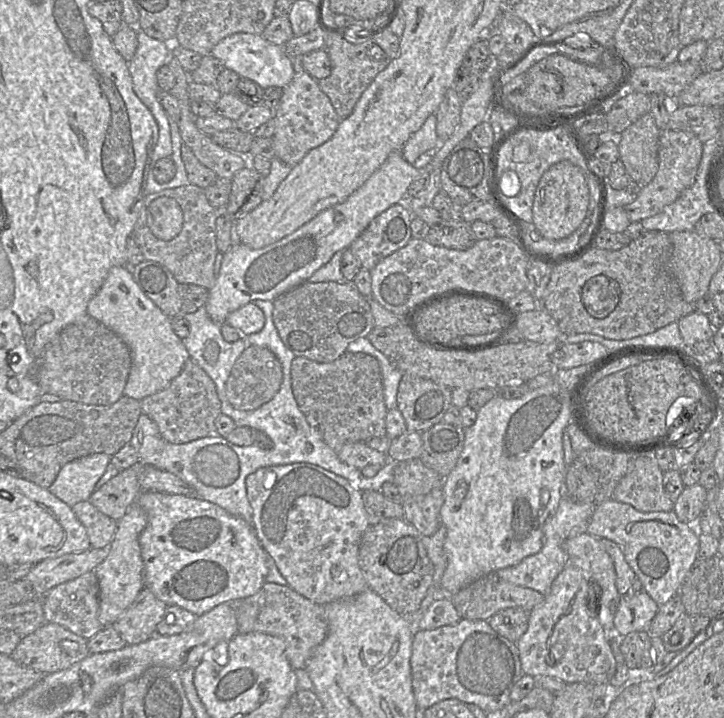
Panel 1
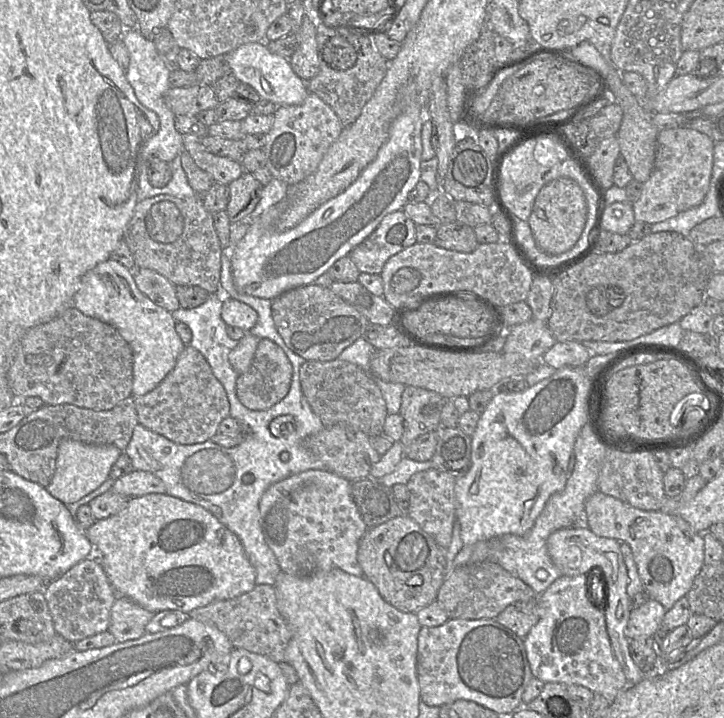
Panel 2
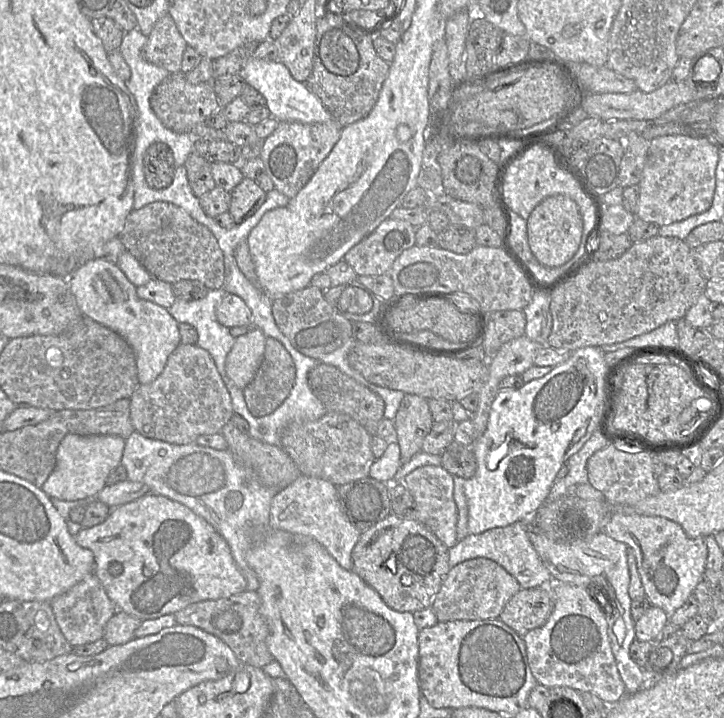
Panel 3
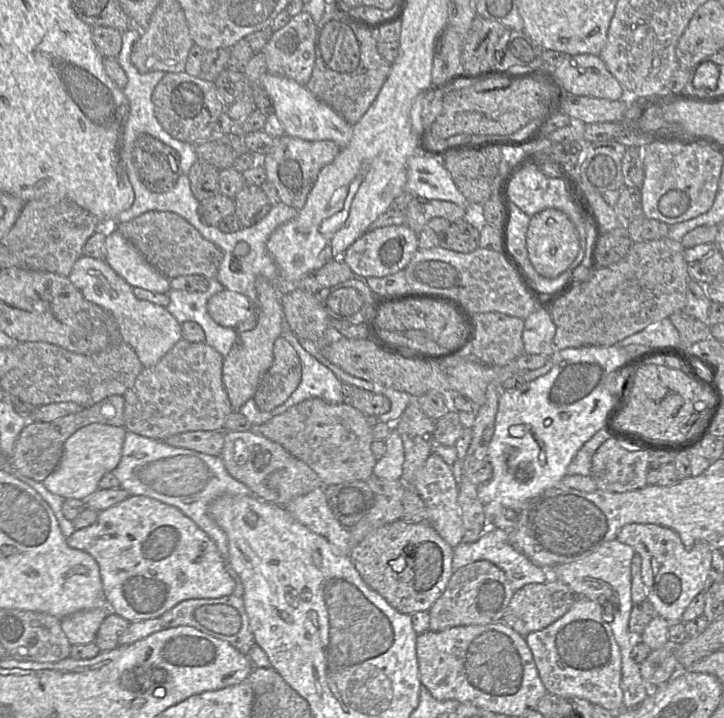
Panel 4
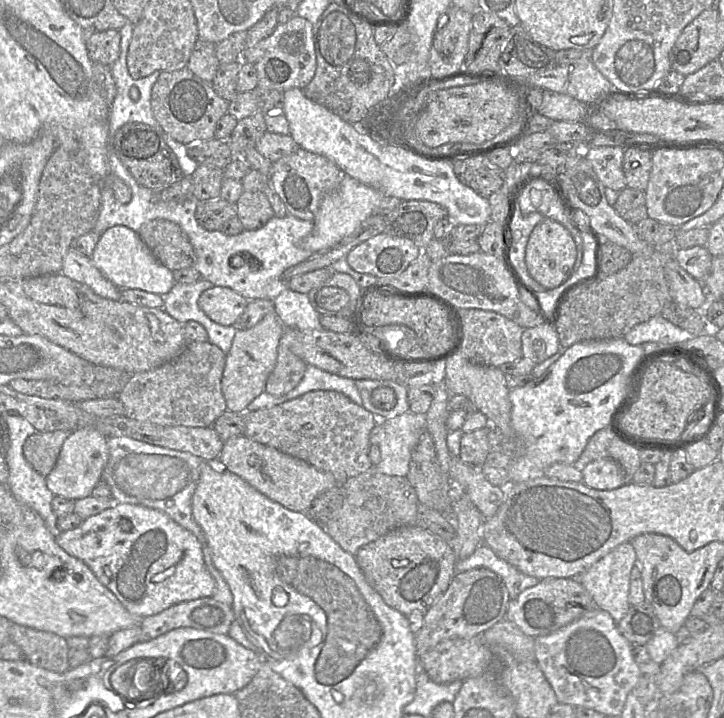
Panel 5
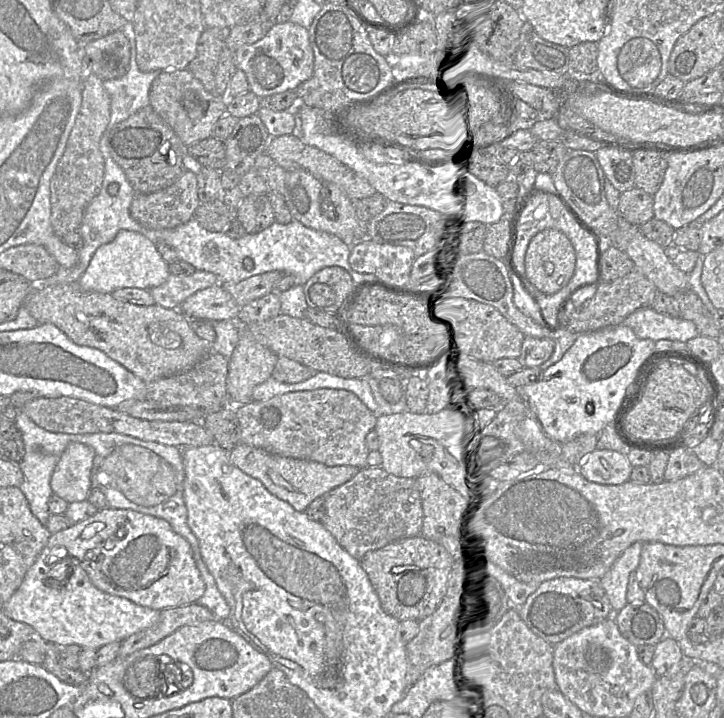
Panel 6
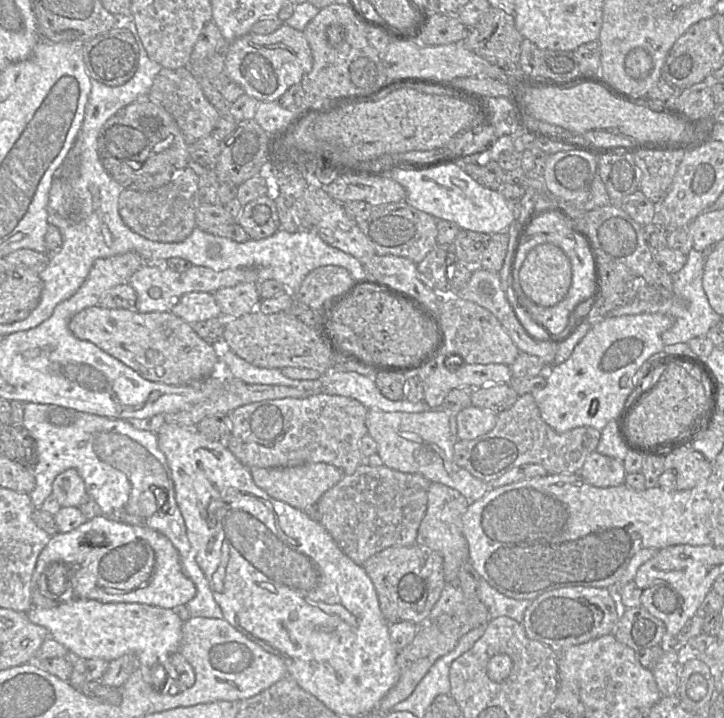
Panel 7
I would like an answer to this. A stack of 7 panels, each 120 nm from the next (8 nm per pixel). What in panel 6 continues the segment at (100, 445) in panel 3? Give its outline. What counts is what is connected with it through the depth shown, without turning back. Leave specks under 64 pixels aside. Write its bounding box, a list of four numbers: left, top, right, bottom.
[50,442,94,504]

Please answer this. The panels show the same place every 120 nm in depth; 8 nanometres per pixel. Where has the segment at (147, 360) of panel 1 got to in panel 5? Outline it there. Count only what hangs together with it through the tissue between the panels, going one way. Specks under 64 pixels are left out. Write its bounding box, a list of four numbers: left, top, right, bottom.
[61,250,121,301]

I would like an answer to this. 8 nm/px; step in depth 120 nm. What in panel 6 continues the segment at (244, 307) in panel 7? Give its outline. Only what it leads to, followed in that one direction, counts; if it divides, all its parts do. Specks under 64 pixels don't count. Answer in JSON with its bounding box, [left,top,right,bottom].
[222,271,289,307]

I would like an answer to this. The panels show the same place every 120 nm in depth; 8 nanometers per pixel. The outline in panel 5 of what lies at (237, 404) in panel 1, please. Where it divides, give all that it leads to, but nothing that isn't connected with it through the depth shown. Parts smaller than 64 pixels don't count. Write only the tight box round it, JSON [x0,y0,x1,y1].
[264,338,307,396]

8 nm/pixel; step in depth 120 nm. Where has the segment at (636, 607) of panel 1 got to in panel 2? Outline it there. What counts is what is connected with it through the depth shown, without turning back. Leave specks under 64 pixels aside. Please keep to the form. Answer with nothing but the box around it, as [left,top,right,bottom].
[626,599,666,640]

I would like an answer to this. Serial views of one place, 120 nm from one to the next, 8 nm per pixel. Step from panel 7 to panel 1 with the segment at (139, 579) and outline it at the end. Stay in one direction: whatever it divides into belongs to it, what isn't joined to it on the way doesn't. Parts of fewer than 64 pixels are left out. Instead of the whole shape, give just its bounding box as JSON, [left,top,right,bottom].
[136,491,268,616]

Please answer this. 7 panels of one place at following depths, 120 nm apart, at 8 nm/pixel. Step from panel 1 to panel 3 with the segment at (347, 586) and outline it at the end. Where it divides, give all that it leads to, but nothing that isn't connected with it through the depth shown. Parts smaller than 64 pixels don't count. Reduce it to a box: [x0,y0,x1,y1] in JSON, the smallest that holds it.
[270,475,362,570]

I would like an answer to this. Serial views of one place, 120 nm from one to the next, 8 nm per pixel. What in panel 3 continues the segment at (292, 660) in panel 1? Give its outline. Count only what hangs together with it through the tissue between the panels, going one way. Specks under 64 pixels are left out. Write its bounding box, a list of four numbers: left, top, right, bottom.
[175,591,274,668]

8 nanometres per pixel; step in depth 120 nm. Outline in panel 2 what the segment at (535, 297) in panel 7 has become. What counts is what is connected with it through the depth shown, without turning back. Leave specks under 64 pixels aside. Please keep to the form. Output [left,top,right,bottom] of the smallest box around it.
[528,177,587,255]

